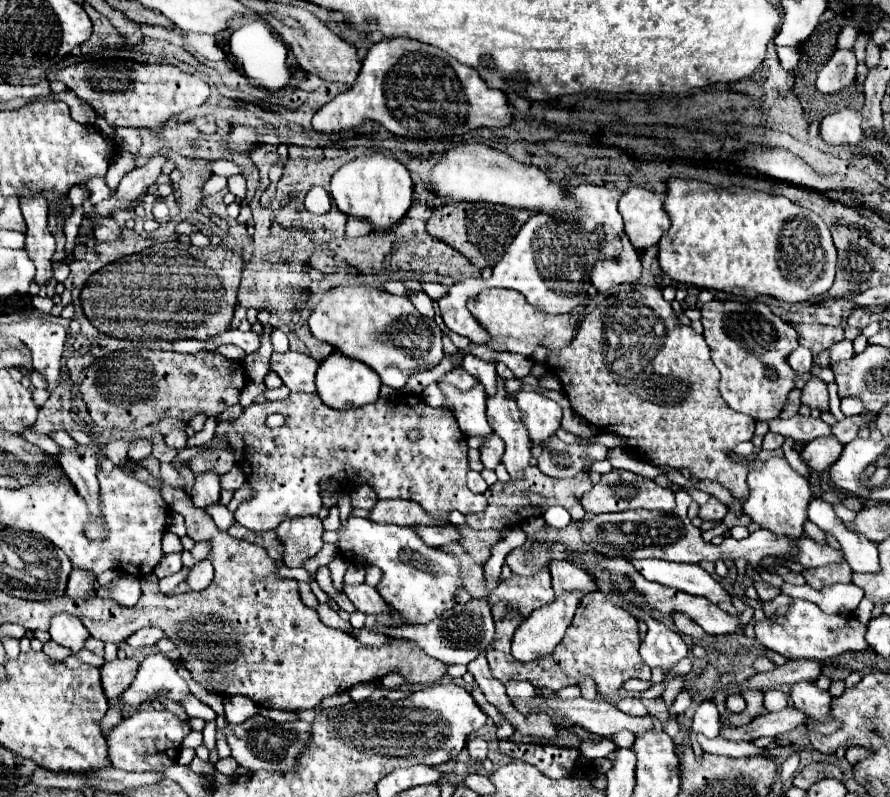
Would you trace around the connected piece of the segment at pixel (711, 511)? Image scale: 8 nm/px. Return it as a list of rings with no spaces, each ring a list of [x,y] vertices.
[[[710,496],[710,500],[700,506],[698,516],[702,520],[722,520],[726,516],[726,512],[728,512],[728,506],[722,504],[716,496]]]

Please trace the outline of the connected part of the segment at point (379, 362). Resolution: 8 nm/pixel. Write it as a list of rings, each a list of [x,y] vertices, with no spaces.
[[[336,286],[324,292],[308,318],[312,336],[330,344],[352,360],[360,360],[378,372],[382,384],[404,388],[406,380],[422,370],[434,368],[442,356],[442,330],[432,318],[416,312],[404,296],[388,294],[372,286]]]

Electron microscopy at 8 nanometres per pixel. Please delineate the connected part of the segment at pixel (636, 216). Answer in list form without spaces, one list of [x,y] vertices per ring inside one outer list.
[[[632,186],[622,194],[618,210],[624,218],[624,234],[636,250],[654,246],[670,228],[670,218],[664,212],[662,202],[664,194],[656,194],[640,186]]]

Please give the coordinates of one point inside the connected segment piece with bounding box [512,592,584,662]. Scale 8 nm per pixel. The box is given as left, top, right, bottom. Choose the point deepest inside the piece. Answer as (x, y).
(542, 631)

